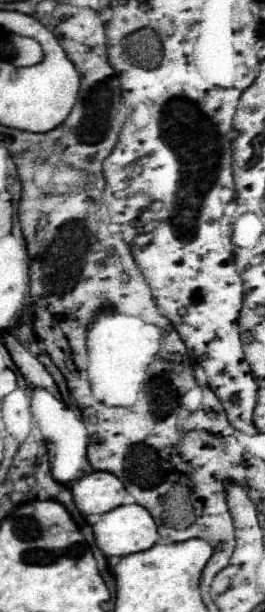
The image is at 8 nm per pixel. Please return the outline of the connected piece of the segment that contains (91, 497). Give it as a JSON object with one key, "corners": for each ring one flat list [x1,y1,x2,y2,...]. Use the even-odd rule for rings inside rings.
{"corners":[[91,472,71,486,75,506,81,514,105,514,123,504,125,486,111,472]]}

